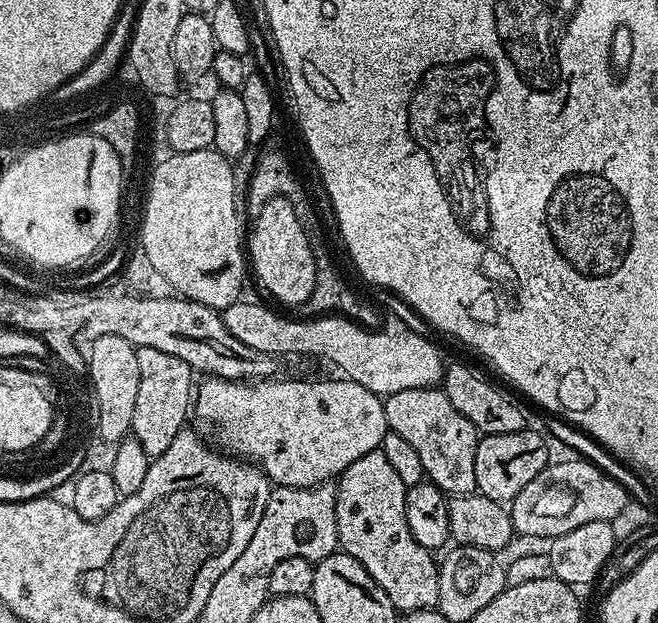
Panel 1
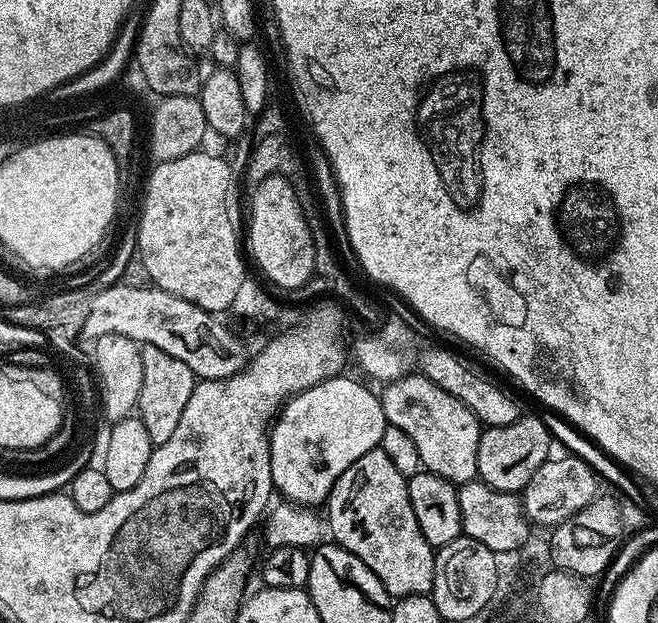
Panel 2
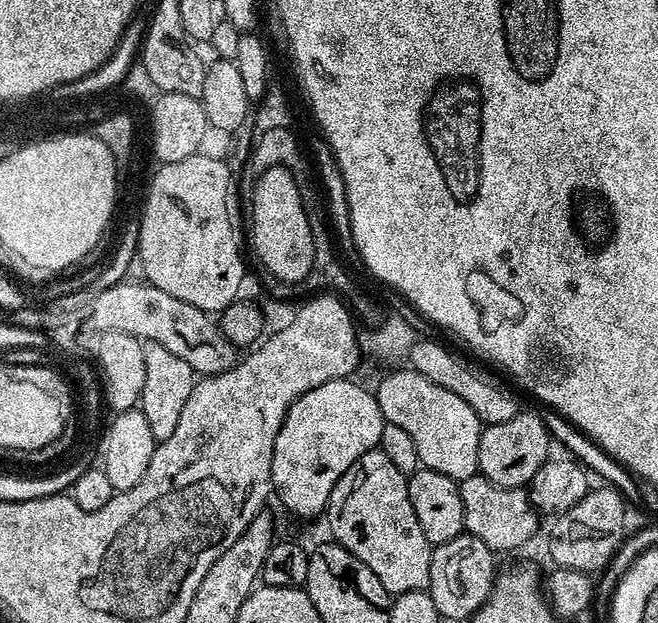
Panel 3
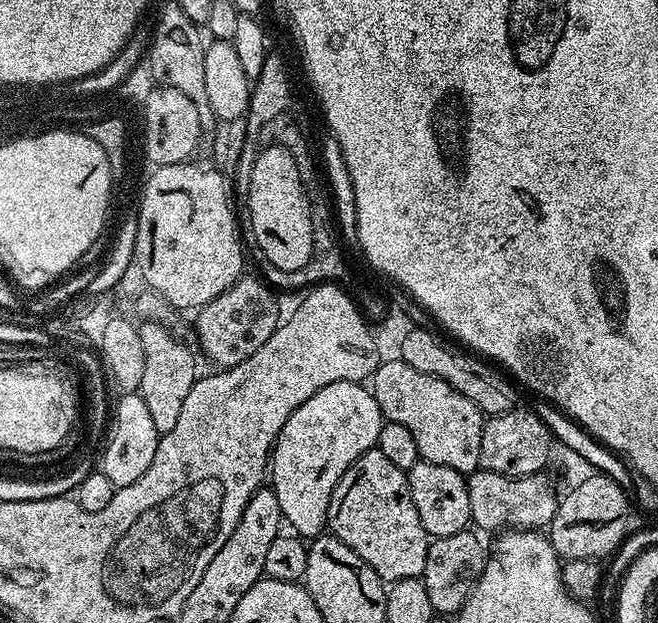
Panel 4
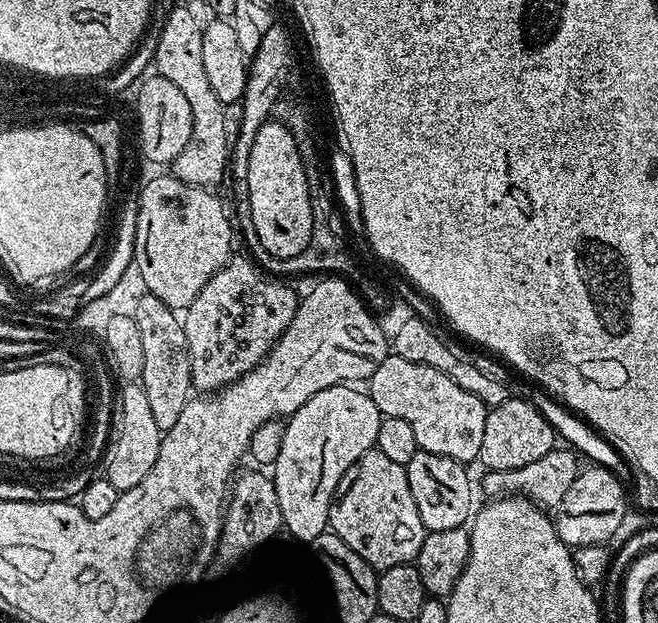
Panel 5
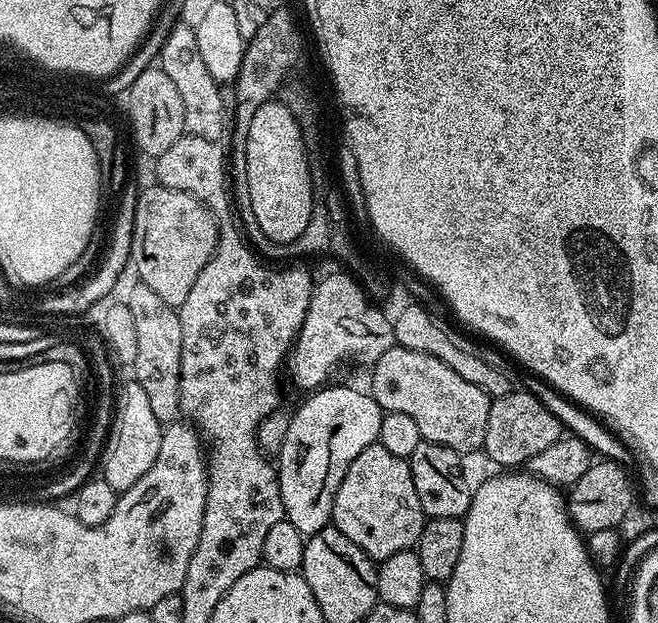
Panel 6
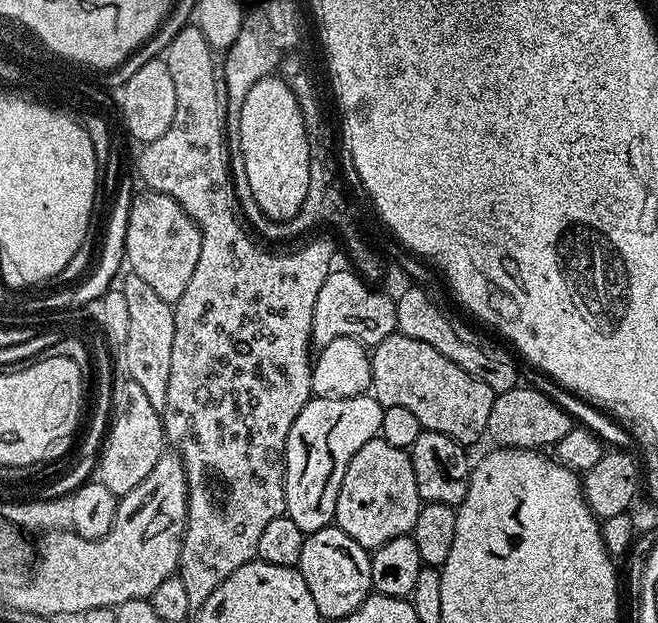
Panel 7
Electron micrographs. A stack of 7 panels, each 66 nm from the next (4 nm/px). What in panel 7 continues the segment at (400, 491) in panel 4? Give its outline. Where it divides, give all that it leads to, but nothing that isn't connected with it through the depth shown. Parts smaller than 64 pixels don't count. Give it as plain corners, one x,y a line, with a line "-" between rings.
377,438
366,442
366,446
350,458
338,494
334,524
350,534
358,546
375,550
394,538
409,535
414,522
418,522
421,507
411,455
405,449
390,446
390,442

